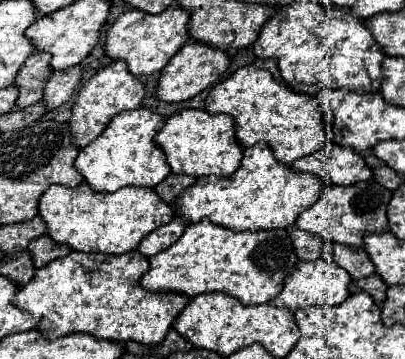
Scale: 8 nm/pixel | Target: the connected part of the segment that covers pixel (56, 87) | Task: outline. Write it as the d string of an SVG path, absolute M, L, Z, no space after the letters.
M79 64L53 72L53 76L47 82L47 90L43 94L43 102L47 104L47 108L53 110L53 106L59 108L61 104L65 104L73 96L77 84L81 82L81 76L83 76L83 66Z

